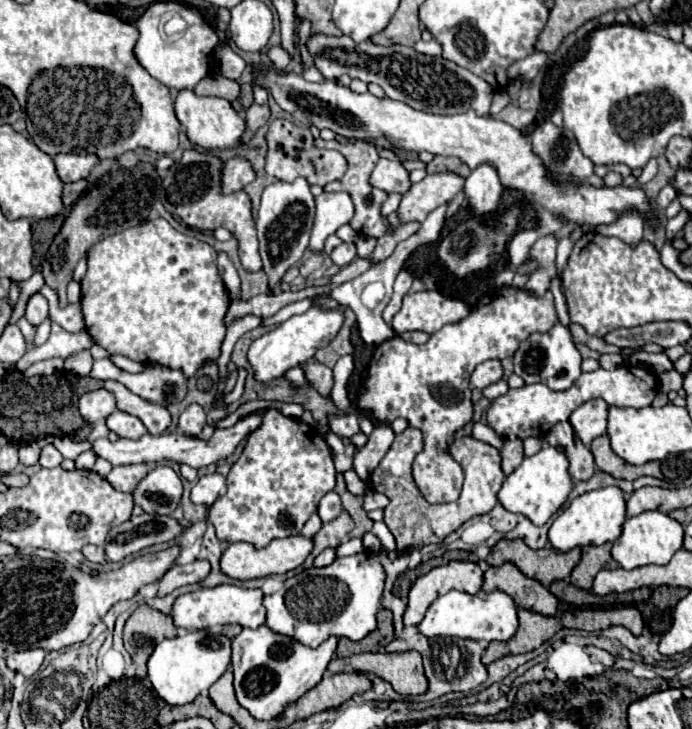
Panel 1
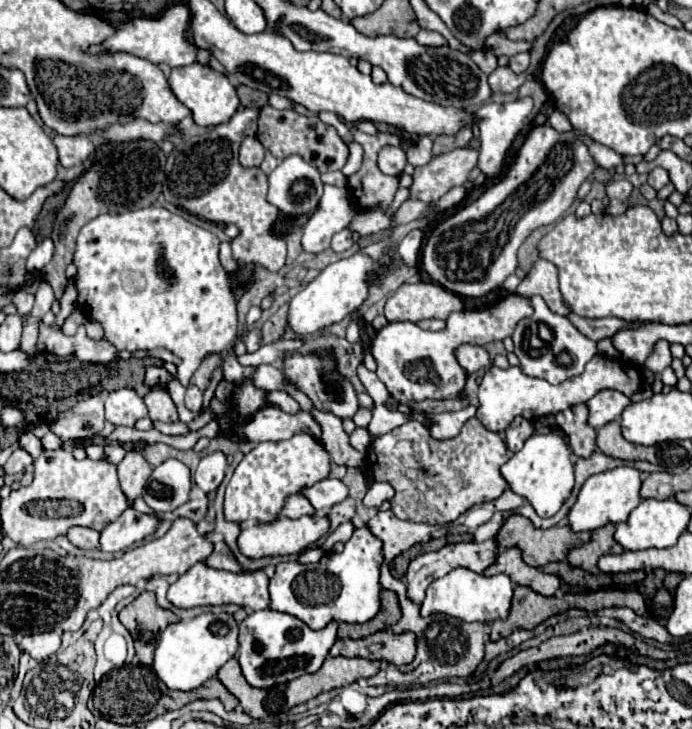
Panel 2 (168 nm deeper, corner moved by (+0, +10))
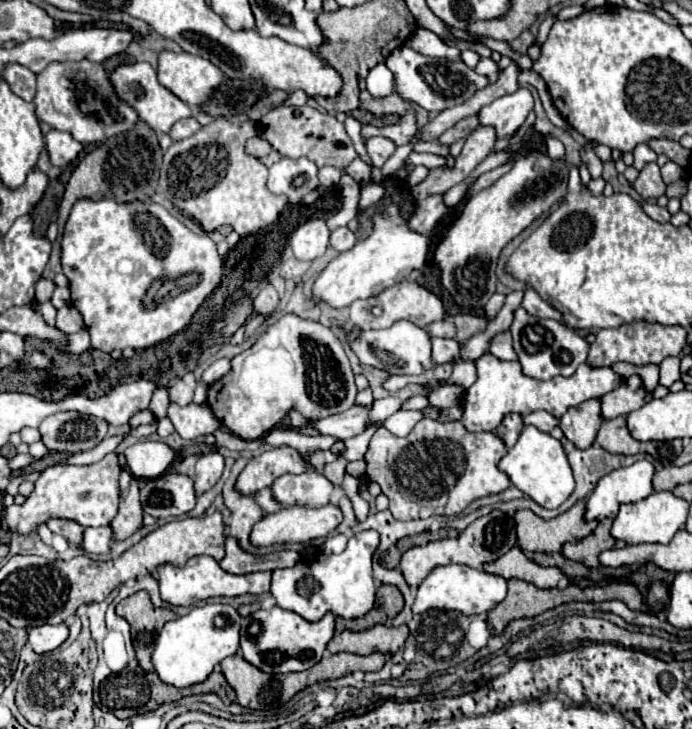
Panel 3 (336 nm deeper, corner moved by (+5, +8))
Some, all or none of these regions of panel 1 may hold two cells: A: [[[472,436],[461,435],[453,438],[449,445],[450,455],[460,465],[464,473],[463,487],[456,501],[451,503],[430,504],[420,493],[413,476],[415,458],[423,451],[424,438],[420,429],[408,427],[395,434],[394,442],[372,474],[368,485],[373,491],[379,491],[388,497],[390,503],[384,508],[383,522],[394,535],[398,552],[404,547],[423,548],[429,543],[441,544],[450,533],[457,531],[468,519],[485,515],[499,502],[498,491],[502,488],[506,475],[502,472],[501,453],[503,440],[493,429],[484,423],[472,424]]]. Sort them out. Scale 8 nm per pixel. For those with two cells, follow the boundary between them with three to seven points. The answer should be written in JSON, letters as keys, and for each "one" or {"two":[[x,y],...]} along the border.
{"A":{"two":[[472,436],[488,442],[499,450]]}}

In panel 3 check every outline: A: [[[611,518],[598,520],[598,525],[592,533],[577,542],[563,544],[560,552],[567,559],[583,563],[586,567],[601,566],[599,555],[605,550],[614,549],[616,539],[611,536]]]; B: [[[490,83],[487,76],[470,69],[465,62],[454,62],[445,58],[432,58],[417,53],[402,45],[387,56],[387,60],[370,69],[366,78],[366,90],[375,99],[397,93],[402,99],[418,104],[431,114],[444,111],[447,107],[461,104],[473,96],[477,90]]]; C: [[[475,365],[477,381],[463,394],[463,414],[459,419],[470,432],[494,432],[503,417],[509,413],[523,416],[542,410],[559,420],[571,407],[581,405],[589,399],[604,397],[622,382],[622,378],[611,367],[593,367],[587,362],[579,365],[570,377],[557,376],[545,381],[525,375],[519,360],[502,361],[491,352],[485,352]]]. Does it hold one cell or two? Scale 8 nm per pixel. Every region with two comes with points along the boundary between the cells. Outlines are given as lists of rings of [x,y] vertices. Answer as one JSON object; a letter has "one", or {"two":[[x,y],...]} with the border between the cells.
{"A":"one","B":{"two":[[384,62],[394,78],[396,91]]},"C":"one"}

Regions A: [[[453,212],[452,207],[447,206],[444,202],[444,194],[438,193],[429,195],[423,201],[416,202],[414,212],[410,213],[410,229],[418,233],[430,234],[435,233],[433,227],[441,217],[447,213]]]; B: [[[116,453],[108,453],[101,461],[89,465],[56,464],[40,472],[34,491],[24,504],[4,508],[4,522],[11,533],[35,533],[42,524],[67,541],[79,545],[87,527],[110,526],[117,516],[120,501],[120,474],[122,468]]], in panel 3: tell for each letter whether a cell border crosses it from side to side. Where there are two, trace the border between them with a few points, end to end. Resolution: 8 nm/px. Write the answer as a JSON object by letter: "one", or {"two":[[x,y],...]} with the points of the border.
{"A":"one","B":{"two":[[44,524],[51,517],[59,517],[75,520],[84,527]]}}

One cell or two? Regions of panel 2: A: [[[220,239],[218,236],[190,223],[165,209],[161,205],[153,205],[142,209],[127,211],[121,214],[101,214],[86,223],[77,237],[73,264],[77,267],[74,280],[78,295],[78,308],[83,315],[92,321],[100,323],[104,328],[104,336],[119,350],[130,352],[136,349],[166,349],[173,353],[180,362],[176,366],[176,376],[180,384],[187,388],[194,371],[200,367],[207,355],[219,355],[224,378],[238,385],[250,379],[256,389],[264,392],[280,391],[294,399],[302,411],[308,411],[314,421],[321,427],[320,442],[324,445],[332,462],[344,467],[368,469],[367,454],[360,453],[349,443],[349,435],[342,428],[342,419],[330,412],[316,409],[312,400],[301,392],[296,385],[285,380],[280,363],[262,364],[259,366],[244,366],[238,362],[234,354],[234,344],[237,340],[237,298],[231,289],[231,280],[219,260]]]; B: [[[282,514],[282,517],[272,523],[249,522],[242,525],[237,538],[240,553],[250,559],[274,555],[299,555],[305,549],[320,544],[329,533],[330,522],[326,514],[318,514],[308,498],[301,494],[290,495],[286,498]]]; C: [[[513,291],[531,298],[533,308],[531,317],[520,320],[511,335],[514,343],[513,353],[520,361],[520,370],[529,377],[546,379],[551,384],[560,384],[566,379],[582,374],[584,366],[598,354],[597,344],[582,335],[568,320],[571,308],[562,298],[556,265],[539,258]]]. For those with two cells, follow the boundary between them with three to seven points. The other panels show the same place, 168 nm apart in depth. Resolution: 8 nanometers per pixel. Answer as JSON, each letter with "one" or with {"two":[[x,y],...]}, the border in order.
{"A":"one","B":{"two":[[317,514],[313,513],[298,518],[283,516]]},"C":{"two":[[531,298],[538,295],[554,313],[567,316]]}}

